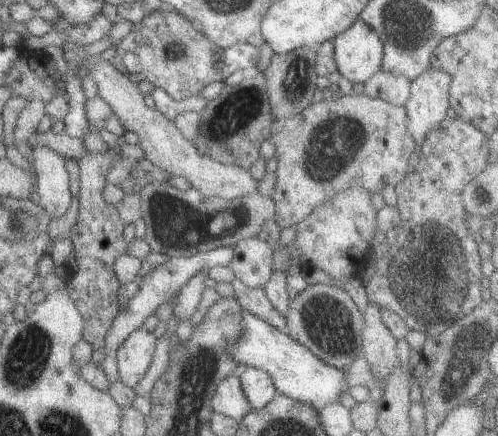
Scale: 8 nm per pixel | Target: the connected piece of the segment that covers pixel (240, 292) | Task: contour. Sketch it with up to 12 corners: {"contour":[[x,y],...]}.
{"contour":[[237,278],[230,284],[241,311],[287,333],[283,316],[262,287],[248,288]]}

